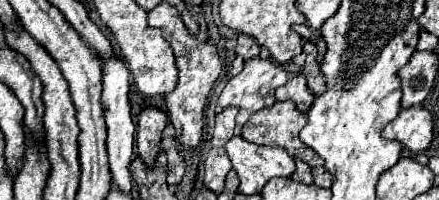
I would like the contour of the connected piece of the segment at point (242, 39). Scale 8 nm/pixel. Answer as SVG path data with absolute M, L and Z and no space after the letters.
M239 35L239 37L237 37L237 47L235 47L235 51L237 51L237 55L241 55L241 57L247 61L247 59L253 59L255 55L259 55L261 47L257 45L255 39L251 39L251 37L247 37L247 35Z

